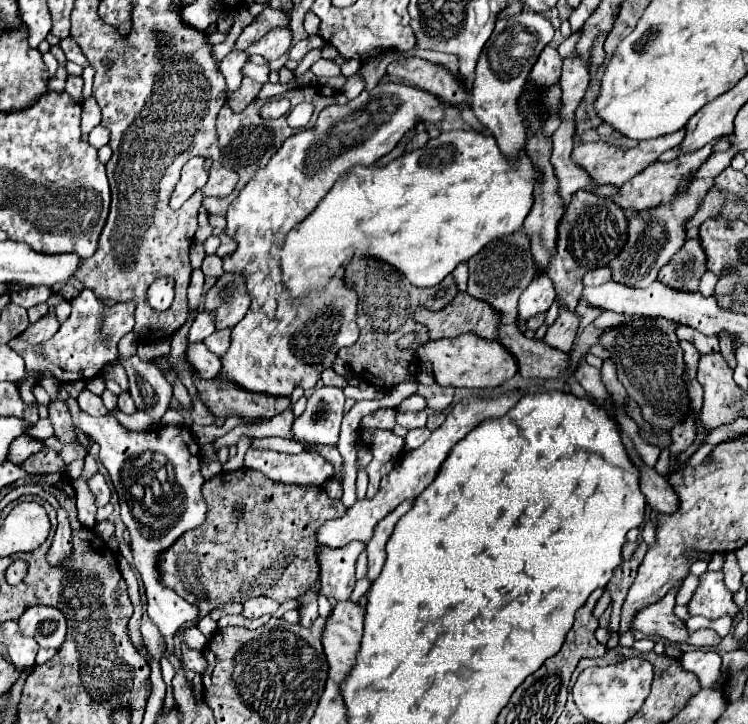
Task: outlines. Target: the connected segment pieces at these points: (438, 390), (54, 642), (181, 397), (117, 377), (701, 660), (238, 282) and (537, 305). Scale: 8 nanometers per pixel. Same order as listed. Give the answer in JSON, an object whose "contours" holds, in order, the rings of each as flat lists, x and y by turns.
{"contours":[[[417,383,417,385,419,385,417,393,427,401,427,407,429,407,431,411,441,413,441,411,445,411,445,409,451,405,451,401,453,401,453,391,455,391,455,389,451,389,451,387,439,387,439,385,425,387,425,385,421,385,421,383]],[[43,605,29,607,19,619,19,627,23,635,33,637,43,649,49,647,59,649,67,633,65,615,55,607,43,607]],[[175,381,175,383,173,383,173,395,175,395,175,399,177,399,187,411,191,411,191,397,189,397,189,393,187,393,187,389,183,387,181,381]],[[113,363,113,365,109,365,109,367,105,369,105,377,107,377,107,379,117,381,117,383,119,383,119,387,121,387,121,391,129,391,127,375,125,375,125,369,123,369,123,365,121,365,121,363]],[[695,649,683,653,681,667,689,673,695,673,701,687,721,687,723,671,721,671,721,655,711,649]],[[225,273,205,295,205,309,217,311,217,329,235,327,249,309,249,295,241,275]],[[547,273,537,275,533,279,533,283,519,297,519,317,517,317,519,331,521,333,525,331,525,321,527,319,549,311,553,299,555,299,555,289,553,289,551,279,547,277]]]}

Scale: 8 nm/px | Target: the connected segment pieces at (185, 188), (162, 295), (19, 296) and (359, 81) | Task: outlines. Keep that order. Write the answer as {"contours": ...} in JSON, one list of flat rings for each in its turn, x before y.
{"contours":[[[193,157,191,161,187,161,187,165,181,171,181,181,177,183,175,191,171,193,169,203,177,203,177,207,181,203,185,203,199,187,203,187,207,183,207,171,205,171,205,159,203,157]],[[171,277,157,279,147,289,147,301,157,311,165,311,173,303,173,295,175,295,175,281]],[[31,287,21,293,11,293,11,301,29,309,29,307,45,303,51,297,51,293,53,293,53,289,49,289,49,287]],[[359,73,350,76,343,86,343,94,349,99,357,97,365,88,365,82]]]}

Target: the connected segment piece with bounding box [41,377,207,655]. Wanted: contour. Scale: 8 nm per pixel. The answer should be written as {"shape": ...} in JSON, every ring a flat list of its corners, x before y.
{"shape":[[51,377,41,379,43,389,51,395,51,401,65,399,73,417,73,425,79,431,91,435,101,445,101,463,111,475,111,483,117,489,121,519,131,535,133,565,141,573,141,579,147,589,147,615,159,627,167,643,167,653,175,655,173,637,177,629,197,617,197,607,189,605,173,589,165,587,159,579,157,561,167,547,171,547,185,531,199,527,207,517,207,505,201,495,203,477,199,473,199,445,195,435,185,425,159,425,157,429,129,431,115,417,91,417,81,411,75,399,65,391,65,385,57,383]]}

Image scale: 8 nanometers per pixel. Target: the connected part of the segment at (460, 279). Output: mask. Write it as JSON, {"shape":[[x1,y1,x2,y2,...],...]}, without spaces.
{"shape":[[461,263,451,275,453,275,455,283,457,283,457,289,459,289,459,291,465,291,465,287,467,287,467,265]]}

